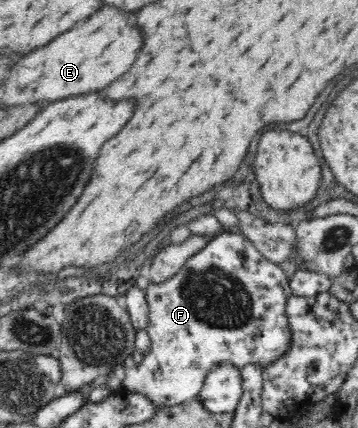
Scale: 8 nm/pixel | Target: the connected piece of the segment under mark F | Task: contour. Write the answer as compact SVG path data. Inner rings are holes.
M222 233L213 238L200 252L195 253L187 259L187 262L176 272L170 279L159 284L150 283L146 290L147 305L149 305L149 323L144 328L149 335L151 346L144 354L141 363L134 364L131 367L121 368L119 370L123 389L128 392L138 392L146 396L160 411L167 406L186 403L188 400L197 399L199 391L202 389L206 374L213 367L217 367L221 363L231 363L239 370L245 368L249 364L257 365L259 368L266 367L266 364L278 359L278 356L284 355L291 346L291 331L287 323L287 297L291 294L290 280L287 279L285 273L279 264L272 263L267 260L255 245L253 245L241 233Z

